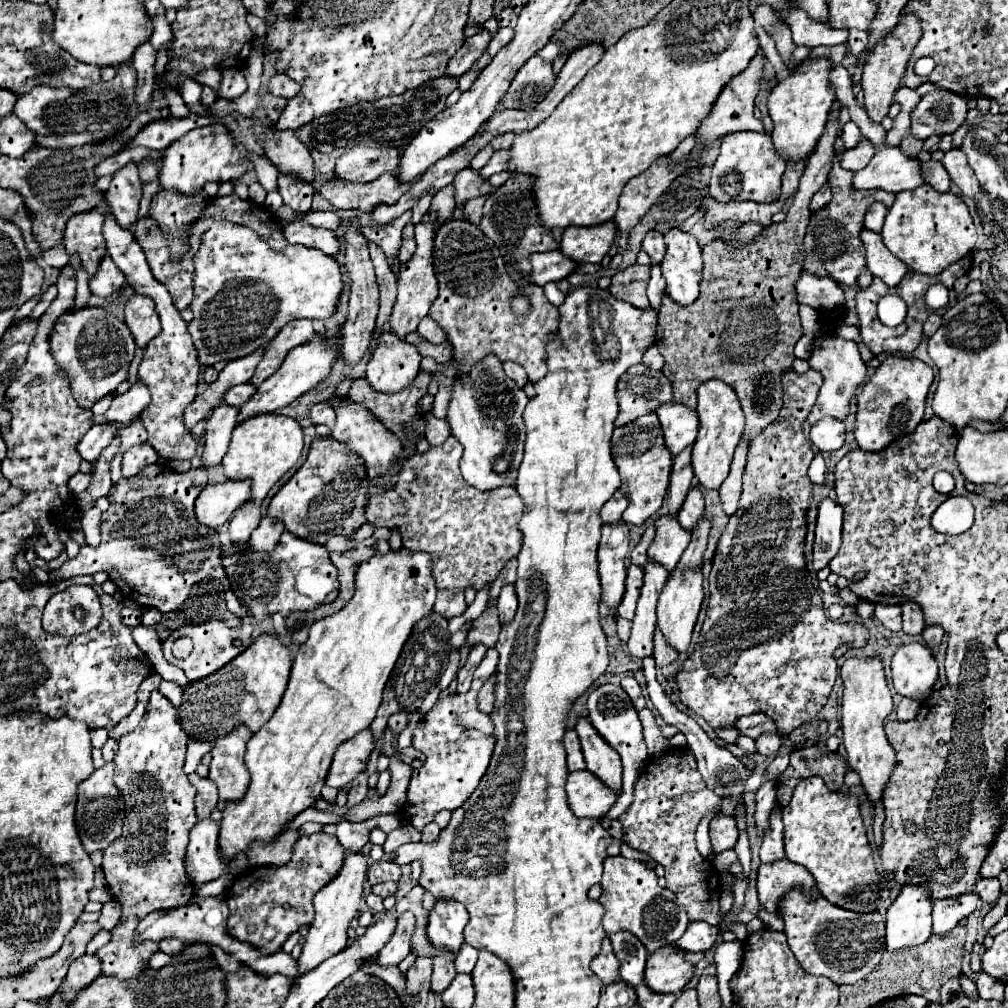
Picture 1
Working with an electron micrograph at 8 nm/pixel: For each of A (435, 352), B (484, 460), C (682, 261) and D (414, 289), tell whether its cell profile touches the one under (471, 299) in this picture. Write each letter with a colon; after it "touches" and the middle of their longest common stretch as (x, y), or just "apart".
A: touches (452, 348)
B: touches (480, 359)
C: apart
D: touches (433, 270)

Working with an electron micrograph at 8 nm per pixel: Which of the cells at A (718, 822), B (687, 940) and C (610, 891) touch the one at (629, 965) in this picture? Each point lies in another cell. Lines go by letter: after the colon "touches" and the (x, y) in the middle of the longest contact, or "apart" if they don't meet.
A: apart
B: apart
C: touches (635, 935)

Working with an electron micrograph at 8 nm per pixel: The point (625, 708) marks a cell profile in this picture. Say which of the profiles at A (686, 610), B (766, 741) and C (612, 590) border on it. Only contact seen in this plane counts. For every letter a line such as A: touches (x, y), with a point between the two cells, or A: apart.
A: apart
B: apart
C: apart

